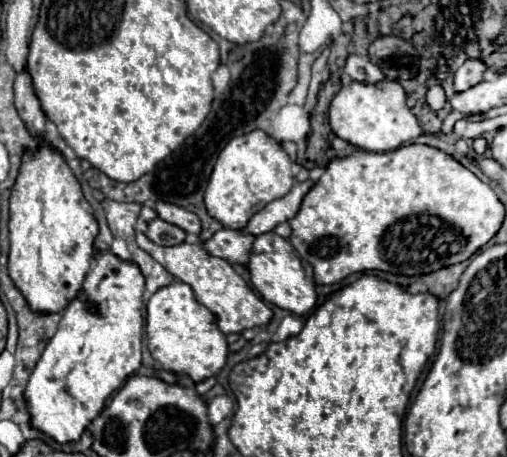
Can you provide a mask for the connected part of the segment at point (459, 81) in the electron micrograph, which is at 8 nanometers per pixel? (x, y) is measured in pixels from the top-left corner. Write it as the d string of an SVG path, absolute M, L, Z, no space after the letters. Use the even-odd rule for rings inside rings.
M468 59L454 73L454 91L466 91L482 81L482 75L488 67L480 59Z

